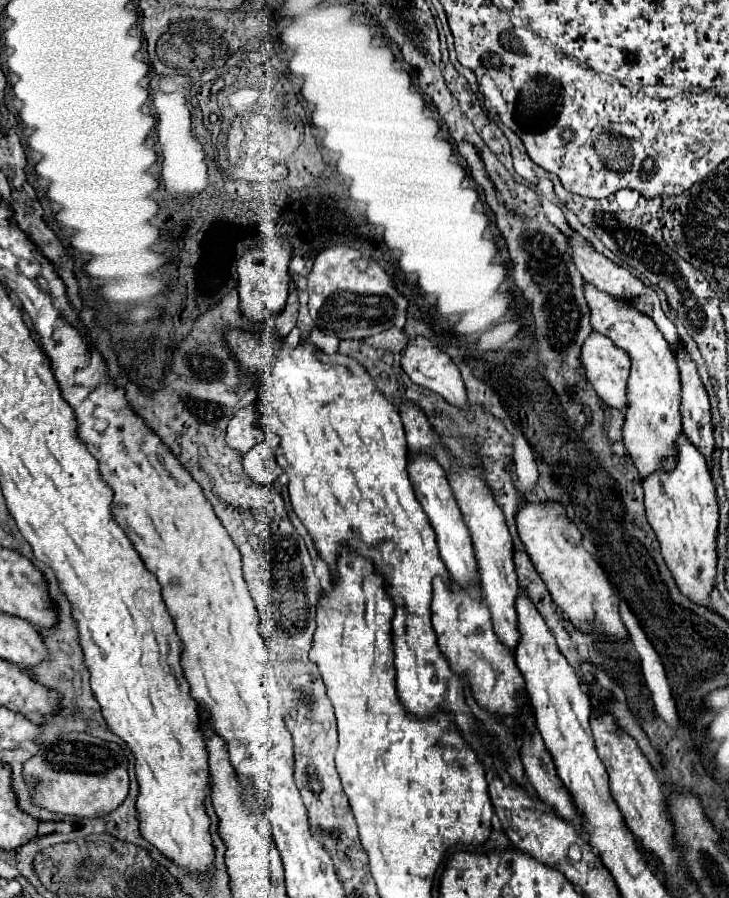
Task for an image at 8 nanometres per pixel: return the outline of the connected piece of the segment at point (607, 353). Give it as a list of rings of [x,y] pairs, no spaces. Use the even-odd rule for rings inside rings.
[[[591,333],[581,349],[581,363],[587,379],[601,399],[615,409],[627,405],[625,387],[629,377],[629,355],[611,343],[609,337]]]

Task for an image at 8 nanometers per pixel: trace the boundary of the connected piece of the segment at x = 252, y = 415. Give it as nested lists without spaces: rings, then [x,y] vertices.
[[[257,401],[239,409],[227,427],[227,443],[231,449],[245,453],[263,439],[263,431],[257,427]]]

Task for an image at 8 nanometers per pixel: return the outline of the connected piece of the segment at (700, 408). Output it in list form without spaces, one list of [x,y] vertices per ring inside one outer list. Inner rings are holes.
[[[689,353],[685,359],[677,359],[681,371],[681,421],[687,437],[691,443],[707,457],[711,467],[711,453],[713,453],[713,425],[711,425],[711,411],[709,411],[709,395],[697,375],[697,367]]]

